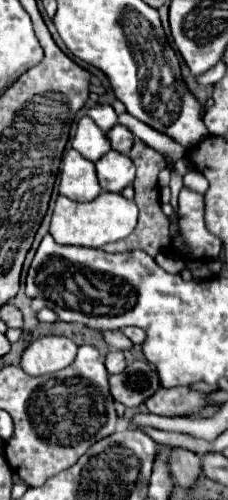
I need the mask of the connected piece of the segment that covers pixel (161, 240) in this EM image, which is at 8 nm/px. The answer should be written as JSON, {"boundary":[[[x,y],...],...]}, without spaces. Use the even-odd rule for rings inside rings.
{"boundary":[[[135,138],[135,144],[133,144],[133,148],[129,152],[129,158],[137,166],[137,178],[133,182],[133,188],[135,188],[135,204],[139,206],[139,224],[137,224],[137,230],[133,230],[133,234],[129,234],[129,238],[123,238],[121,242],[103,246],[103,250],[105,252],[143,250],[149,256],[157,256],[159,252],[167,250],[169,244],[171,244],[171,238],[169,238],[169,218],[161,210],[161,204],[159,204],[159,184],[157,184],[157,176],[165,168],[165,158],[161,158],[161,154],[157,154],[153,148],[149,148],[139,138]]]}

